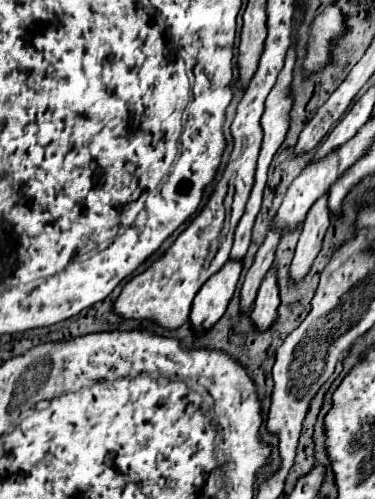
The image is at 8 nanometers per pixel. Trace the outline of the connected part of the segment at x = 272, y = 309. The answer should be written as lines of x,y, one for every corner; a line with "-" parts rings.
270,269
258,289
258,297
254,301
250,319
258,333
266,333
278,319
278,285
276,285
276,271

